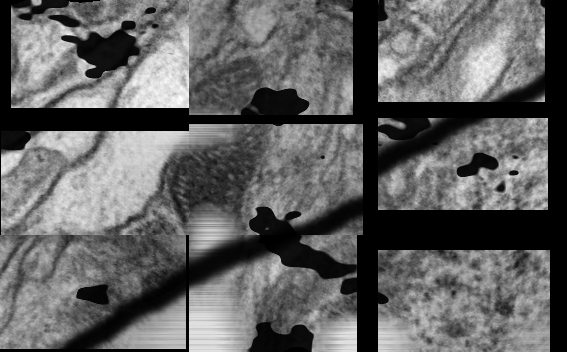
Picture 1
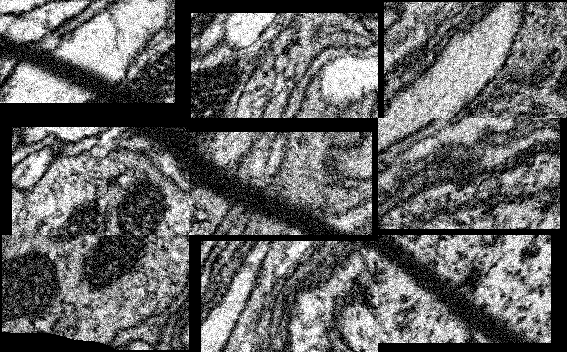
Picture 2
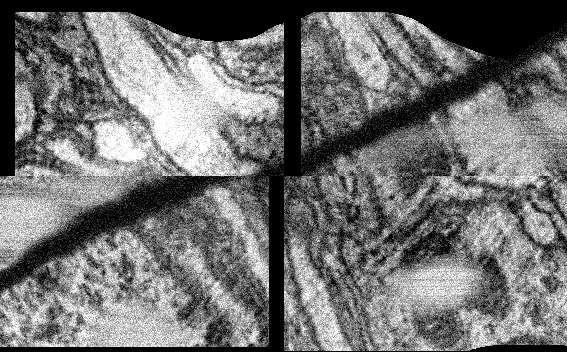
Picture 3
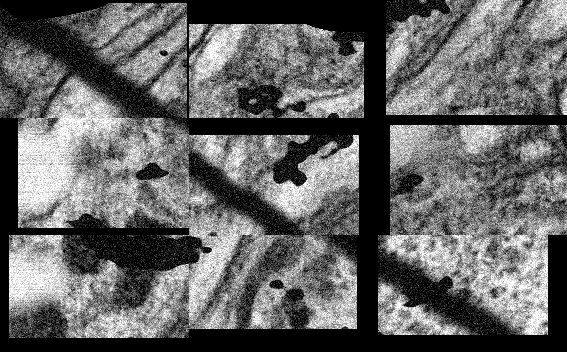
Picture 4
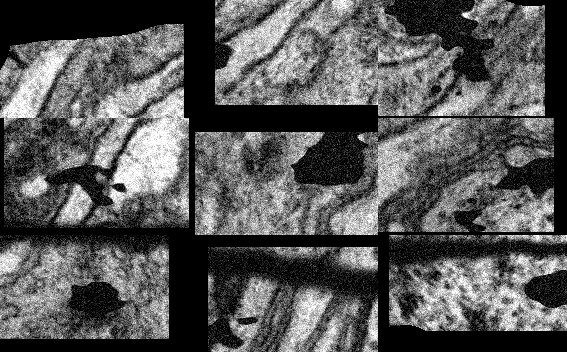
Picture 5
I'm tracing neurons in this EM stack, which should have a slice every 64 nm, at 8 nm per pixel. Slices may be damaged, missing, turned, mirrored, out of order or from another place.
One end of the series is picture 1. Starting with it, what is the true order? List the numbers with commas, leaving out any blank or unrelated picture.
1, 2, 3, 4, 5

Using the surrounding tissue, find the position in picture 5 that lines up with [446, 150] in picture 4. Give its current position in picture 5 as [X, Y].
[513, 139]

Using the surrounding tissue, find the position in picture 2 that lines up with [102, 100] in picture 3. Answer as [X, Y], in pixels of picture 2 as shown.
[504, 83]

